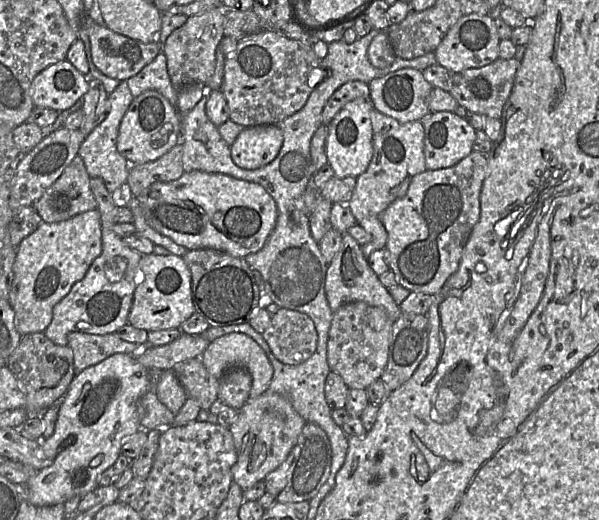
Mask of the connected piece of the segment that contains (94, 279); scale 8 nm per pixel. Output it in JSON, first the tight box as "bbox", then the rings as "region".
{"bbox":[45,178,142,346],"region":[[[90,178],[90,188],[97,203],[100,215],[102,232],[102,251],[92,262],[84,278],[73,285],[70,292],[53,307],[52,320],[45,329],[45,336],[56,345],[66,346],[67,336],[70,332],[83,332],[88,334],[109,334],[116,332],[120,327],[128,323],[128,314],[133,301],[133,294],[139,281],[139,262],[142,254],[129,247],[123,239],[117,235],[113,227],[115,223],[116,205],[112,195],[107,190],[101,178]]]}

